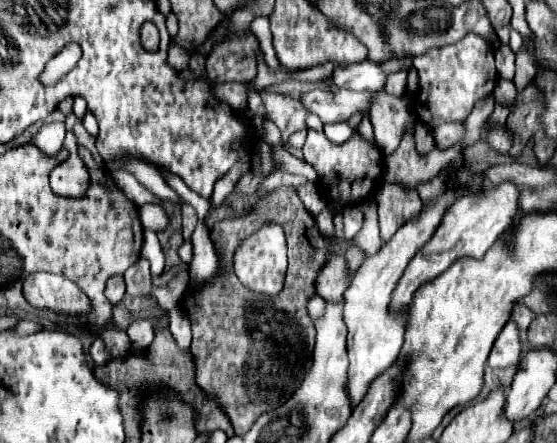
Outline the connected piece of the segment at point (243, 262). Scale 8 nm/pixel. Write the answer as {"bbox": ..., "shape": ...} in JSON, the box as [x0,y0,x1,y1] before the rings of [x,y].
{"bbox":[235,224,287,296],"shape":[[[267,224],[253,236],[241,242],[235,252],[235,274],[243,286],[247,286],[255,294],[263,296],[277,296],[283,290],[287,272],[287,242],[283,228],[277,224]]]}

